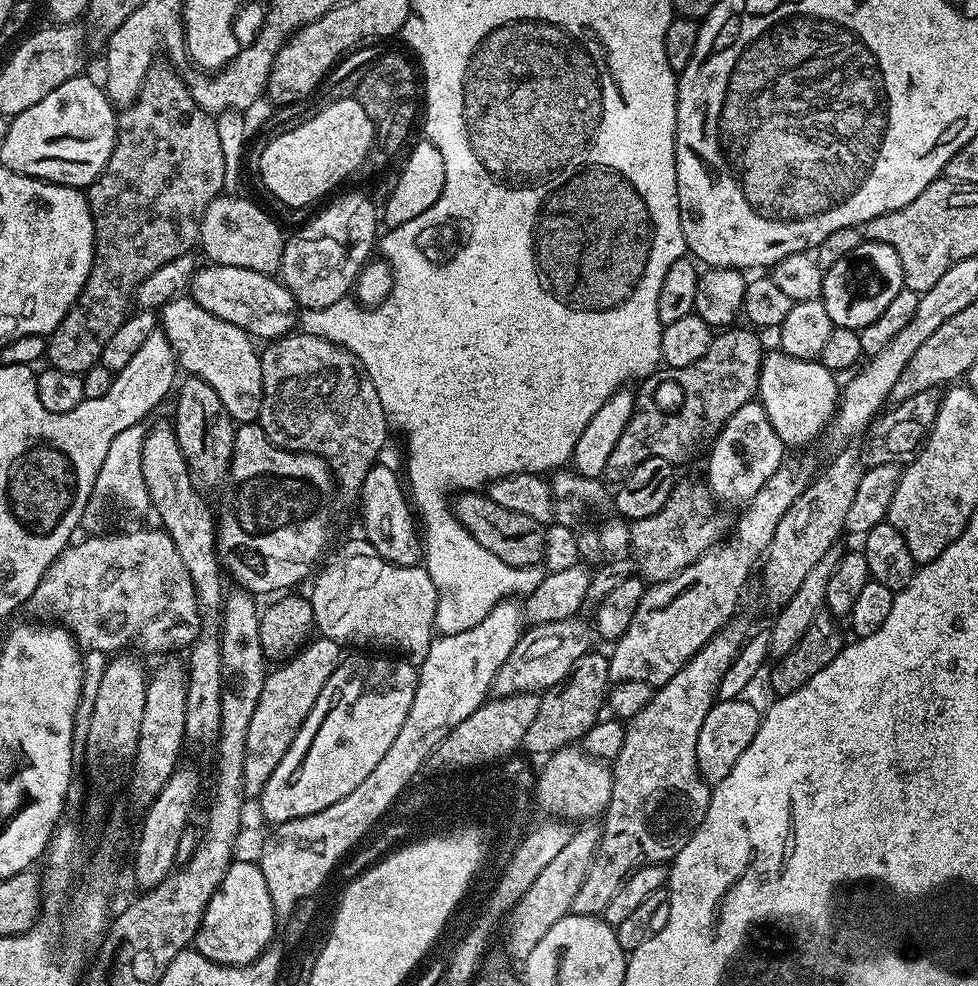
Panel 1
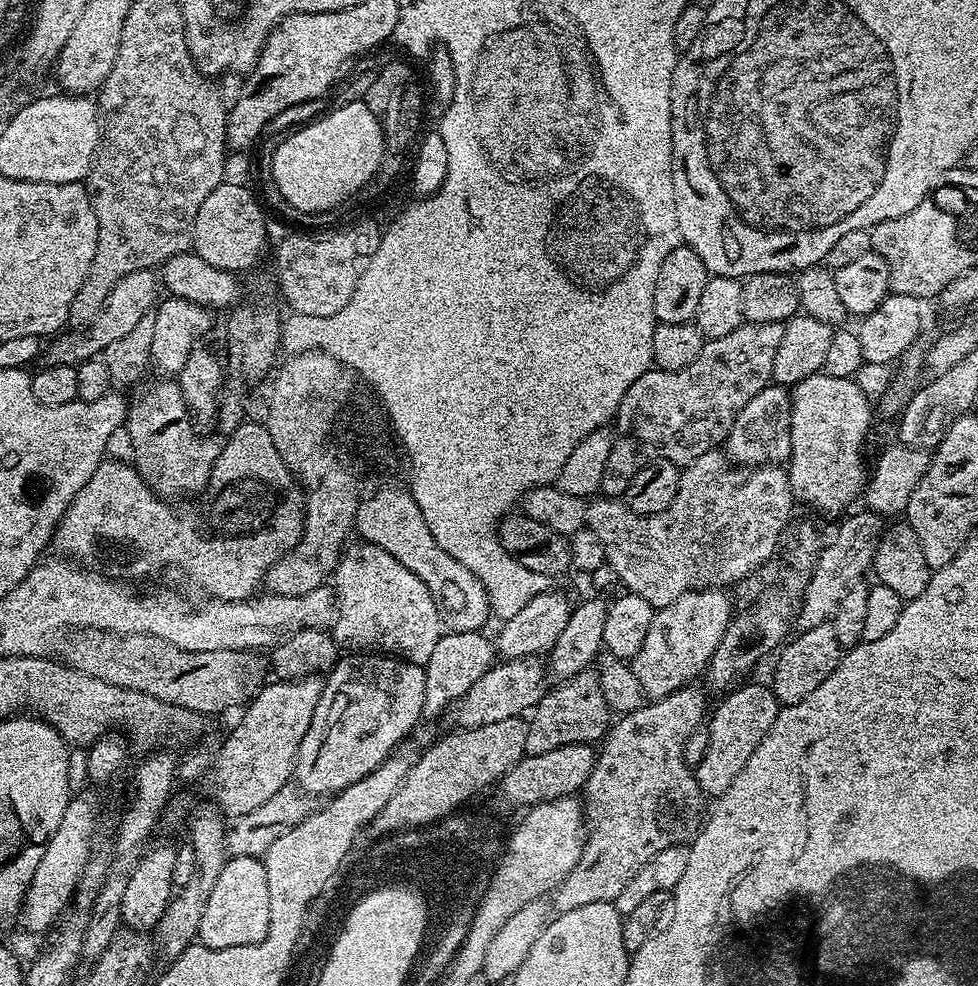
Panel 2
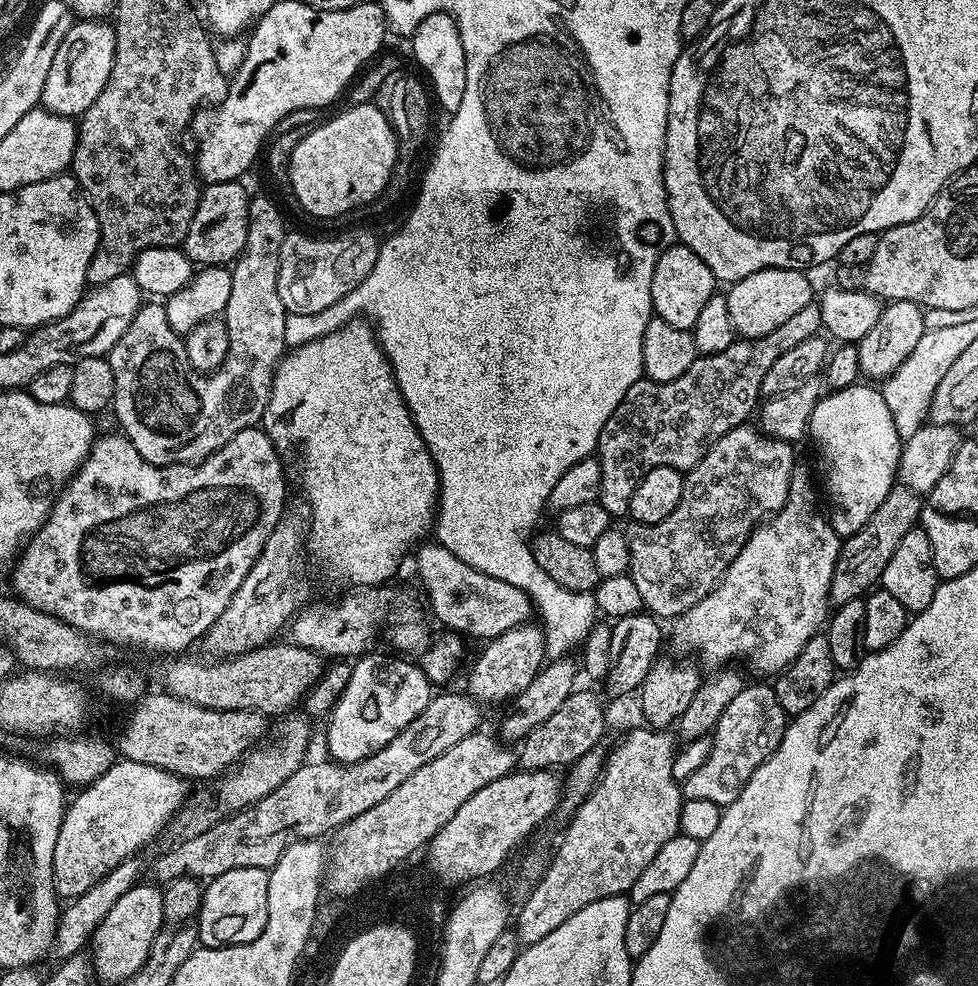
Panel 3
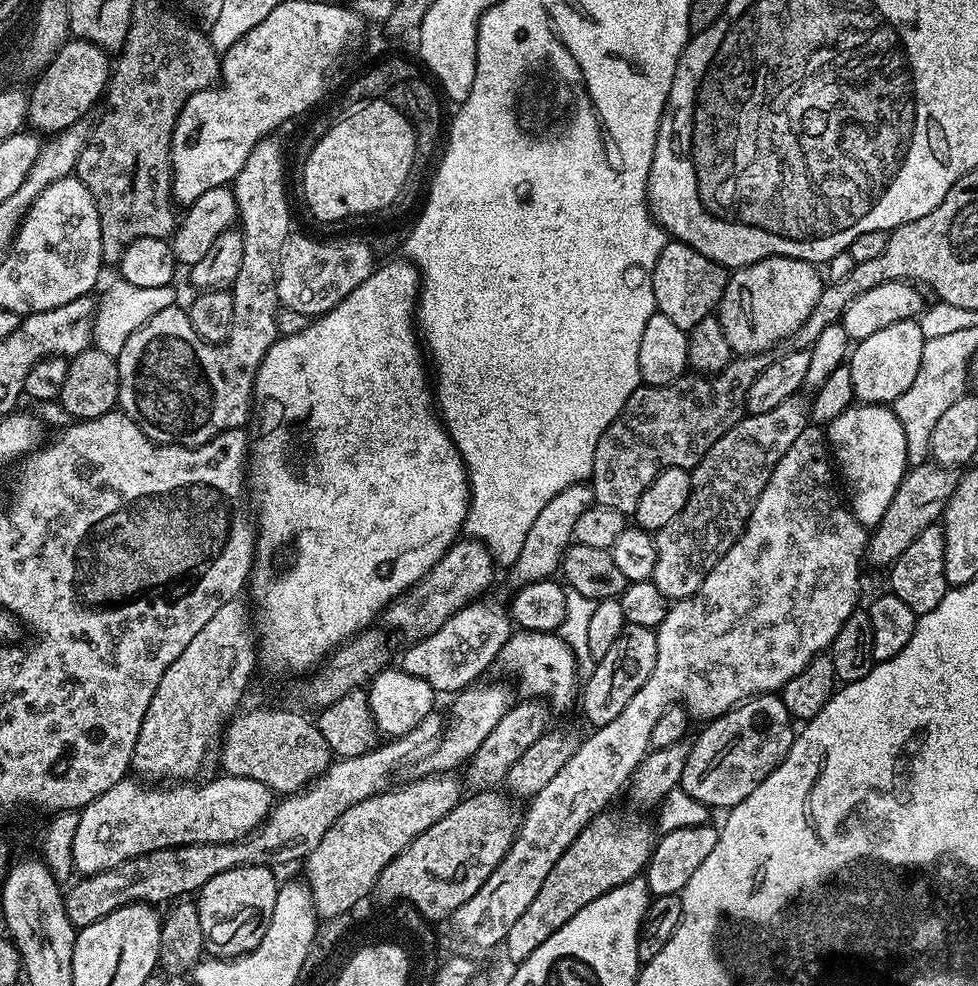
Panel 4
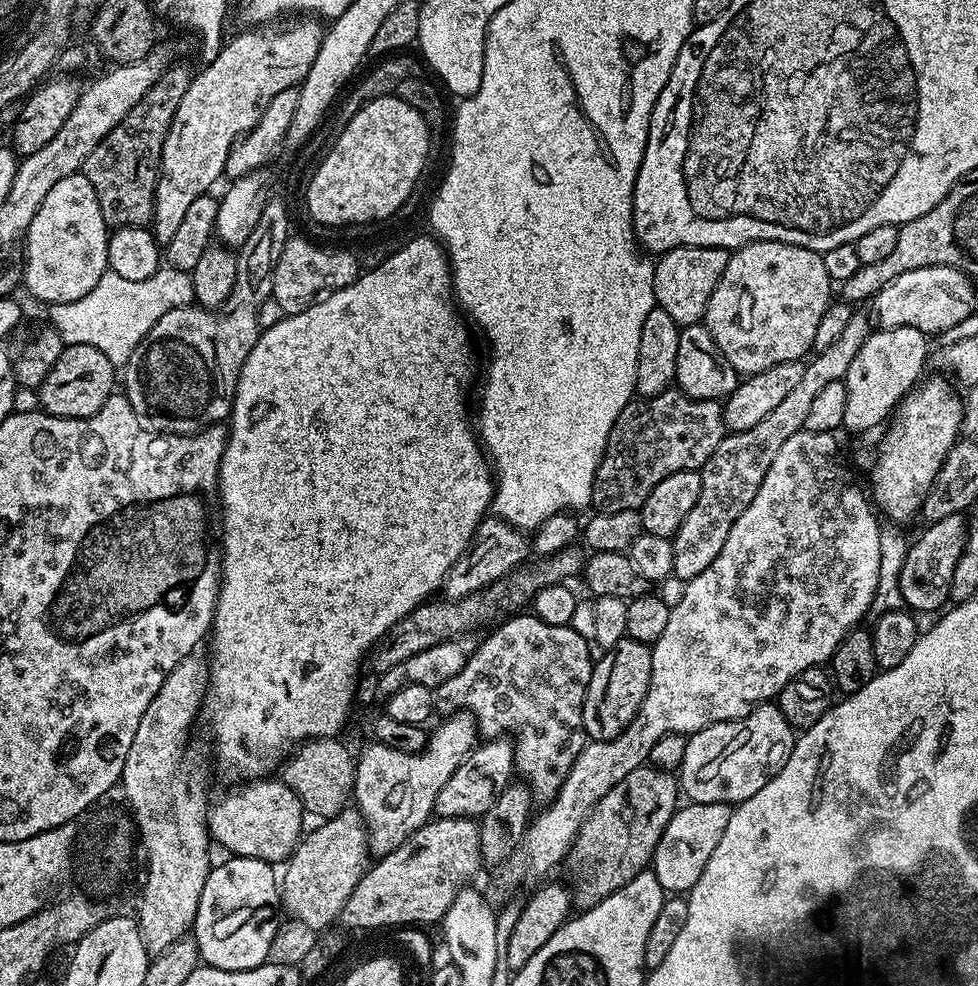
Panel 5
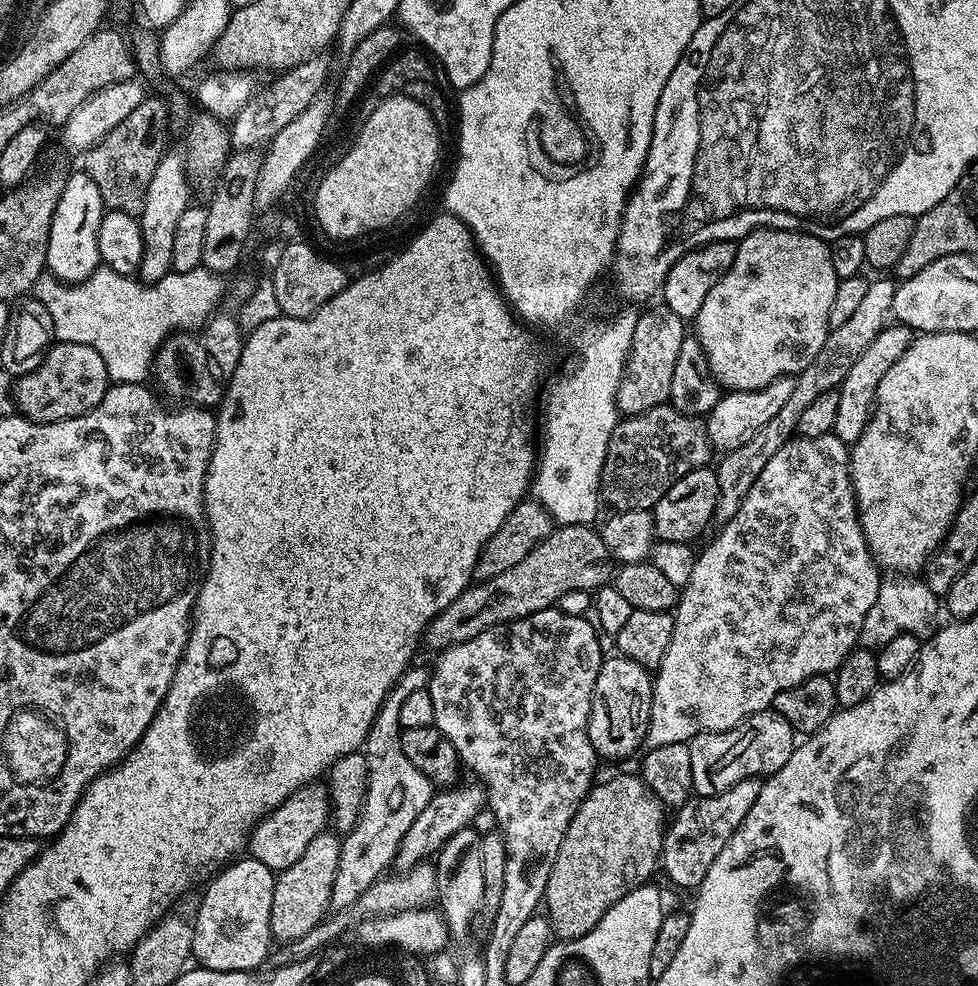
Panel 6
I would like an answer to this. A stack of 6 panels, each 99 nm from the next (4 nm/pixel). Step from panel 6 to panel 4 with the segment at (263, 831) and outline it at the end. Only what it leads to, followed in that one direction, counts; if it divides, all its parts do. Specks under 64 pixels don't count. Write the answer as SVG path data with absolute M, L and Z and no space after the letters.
M220 774L217 780L207 780L145 786L139 779L125 778L110 786L106 794L79 809L73 869L81 877L93 876L154 850L181 844L234 844L256 831L274 807L272 789L254 778Z

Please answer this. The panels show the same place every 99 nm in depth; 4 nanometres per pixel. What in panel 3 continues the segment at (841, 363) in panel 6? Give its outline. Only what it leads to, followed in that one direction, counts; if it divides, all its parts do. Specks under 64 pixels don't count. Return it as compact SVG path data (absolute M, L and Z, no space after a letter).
M745 422L740 424L734 430L730 430L730 434L726 434L722 438L718 438L718 442L714 442L714 446L710 446L710 450L705 456L697 462L694 467L687 469L684 477L684 489L682 490L682 498L678 502L678 506L674 506L674 511L666 518L662 518L662 522L654 522L653 524L637 524L631 525L632 529L627 529L626 539L628 542L628 572L634 578L634 586L638 586L638 594L642 594L645 609L651 615L657 618L675 618L681 616L686 610L690 610L690 606L694 606L702 598L706 598L706 594L710 594L710 590L720 581L726 574L726 570L730 566L730 562L734 562L734 558L738 558L738 554L742 550L742 546L748 540L749 534L767 517L774 512L780 512L782 506L788 497L790 490L790 478L792 477L792 469L797 467L798 460L792 453L793 445L787 440L776 440L772 436L768 436L765 432L760 431L759 427L753 426L751 423Z

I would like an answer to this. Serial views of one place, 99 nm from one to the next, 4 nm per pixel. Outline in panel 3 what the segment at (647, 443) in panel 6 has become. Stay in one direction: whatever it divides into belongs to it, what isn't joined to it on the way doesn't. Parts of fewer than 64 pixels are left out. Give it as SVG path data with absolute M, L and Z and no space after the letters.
M813 302L802 306L798 314L791 316L782 326L778 326L771 334L762 338L745 340L737 338L726 350L718 350L718 354L709 356L697 355L696 360L682 374L682 378L674 378L674 382L654 382L647 378L641 378L626 390L626 398L610 414L606 426L602 426L600 441L596 443L595 455L598 457L601 466L601 488L598 503L607 510L609 517L622 518L628 516L630 498L634 494L634 486L638 486L640 479L650 470L658 466L670 466L687 470L694 467L705 454L730 430L734 430L740 424L749 419L748 415L755 413L758 408L758 401L761 399L762 378L766 378L766 370L774 366L777 358L782 358L786 350L798 346L798 342L804 342L806 338L817 335L821 331L820 306Z

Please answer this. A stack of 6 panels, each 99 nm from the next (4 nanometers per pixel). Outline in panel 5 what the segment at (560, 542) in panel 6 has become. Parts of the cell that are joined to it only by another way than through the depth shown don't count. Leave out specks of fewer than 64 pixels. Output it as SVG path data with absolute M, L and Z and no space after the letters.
M569 546L553 556L537 559L537 564L529 563L521 566L512 575L503 579L495 580L482 590L470 594L461 600L440 599L438 604L425 602L419 608L402 618L388 631L387 636L380 639L379 644L370 653L370 664L372 660L373 673L379 674L390 670L390 666L398 666L398 662L406 662L406 658L414 658L422 650L430 650L430 646L438 646L442 642L458 636L467 636L475 633L479 624L490 619L495 612L504 611L504 614L512 614L524 603L526 605L533 599L536 592L544 587L563 585L571 576L579 577L583 573L586 563L586 552L583 547Z

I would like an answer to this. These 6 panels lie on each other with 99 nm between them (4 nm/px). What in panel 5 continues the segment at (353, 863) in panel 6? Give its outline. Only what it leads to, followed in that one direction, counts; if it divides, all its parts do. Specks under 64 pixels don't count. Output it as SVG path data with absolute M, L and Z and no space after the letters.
M469 712L451 713L444 720L434 732L431 731L425 749L418 753L392 748L377 740L370 741L370 744L357 753L352 798L368 831L369 853L373 857L379 858L392 853L406 838L428 823L433 815L438 792L477 745L479 728L476 719Z

